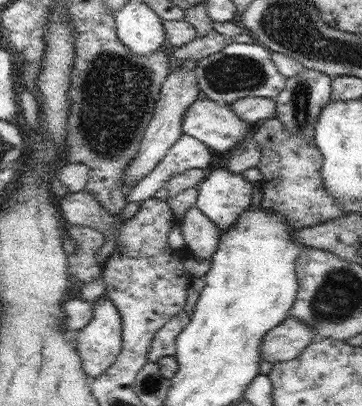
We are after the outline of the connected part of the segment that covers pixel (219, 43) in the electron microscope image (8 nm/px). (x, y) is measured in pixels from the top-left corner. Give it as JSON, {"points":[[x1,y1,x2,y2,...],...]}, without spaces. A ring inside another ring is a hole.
{"points":[[214,30,206,34,206,36,197,36,192,42,184,46,169,47,173,68,182,65,185,60,190,60,190,58,199,61,209,54,224,49,232,41,240,41,243,43,257,42,256,37,249,32,244,32,236,36,226,36]]}

